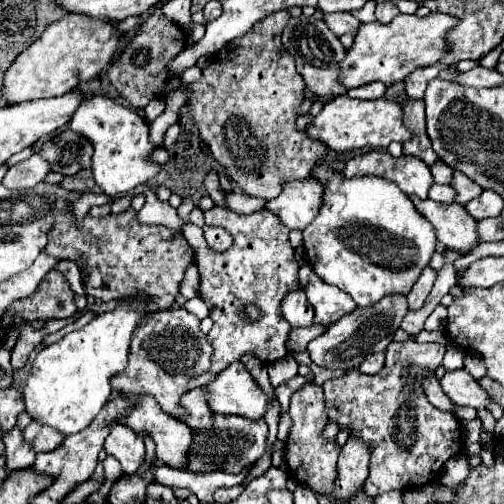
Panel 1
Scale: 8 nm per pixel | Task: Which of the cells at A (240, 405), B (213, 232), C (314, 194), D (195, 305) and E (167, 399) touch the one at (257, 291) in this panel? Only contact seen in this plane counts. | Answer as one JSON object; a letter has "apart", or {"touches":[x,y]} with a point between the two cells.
{"A":{"touches":[225,367]},"B":{"touches":[226,231]},"C":{"touches":[277,217]},"D":{"touches":[205,304]},"E":{"touches":[210,345]}}

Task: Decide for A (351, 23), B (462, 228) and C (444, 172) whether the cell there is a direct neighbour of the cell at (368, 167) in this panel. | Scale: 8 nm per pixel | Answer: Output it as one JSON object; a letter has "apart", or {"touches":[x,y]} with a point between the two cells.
{"A":"apart","B":{"touches":[418,197]},"C":{"touches":[431,174]}}

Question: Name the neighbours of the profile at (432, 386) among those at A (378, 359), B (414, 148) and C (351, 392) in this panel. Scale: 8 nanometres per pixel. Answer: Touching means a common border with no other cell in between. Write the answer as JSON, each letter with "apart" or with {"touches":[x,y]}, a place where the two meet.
{"A":"apart","B":"apart","C":{"touches":[428,398]}}

